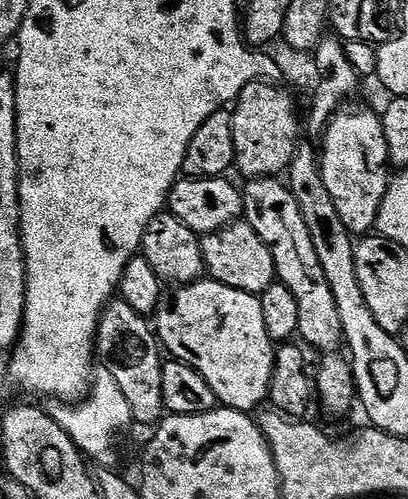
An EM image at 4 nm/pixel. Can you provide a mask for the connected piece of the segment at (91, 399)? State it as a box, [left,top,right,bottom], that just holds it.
[46,368,133,468]

